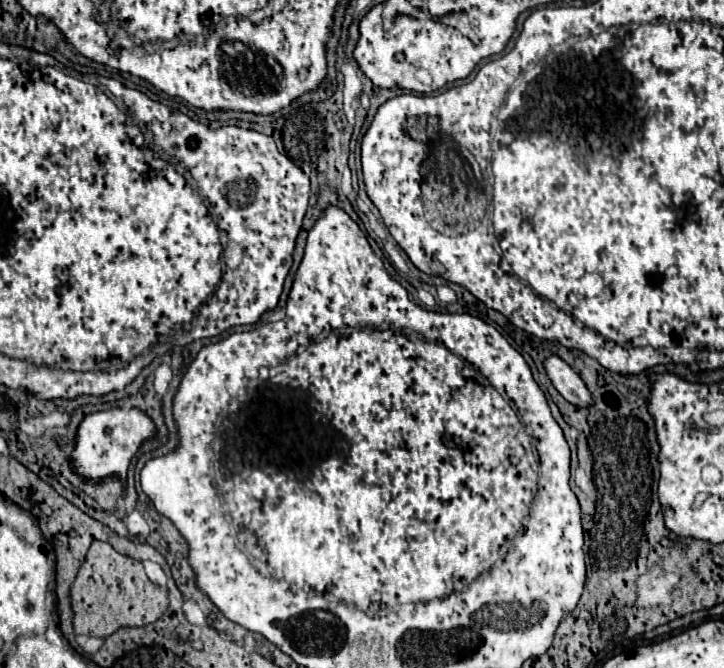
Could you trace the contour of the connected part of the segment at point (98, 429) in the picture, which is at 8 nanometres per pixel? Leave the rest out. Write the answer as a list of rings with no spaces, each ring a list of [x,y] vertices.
[[[111,408],[111,410],[95,412],[87,416],[79,426],[77,444],[73,450],[73,466],[81,476],[87,476],[87,478],[101,480],[109,474],[119,474],[125,478],[133,454],[143,444],[143,440],[153,434],[155,434],[153,420],[141,410]]]

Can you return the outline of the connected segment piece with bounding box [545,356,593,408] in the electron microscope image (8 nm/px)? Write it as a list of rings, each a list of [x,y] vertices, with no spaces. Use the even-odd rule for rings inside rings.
[[[559,356],[547,358],[545,360],[545,370],[547,370],[547,376],[551,378],[553,386],[559,390],[559,394],[567,402],[571,402],[579,408],[593,406],[593,398],[591,398],[591,392],[587,390],[587,384]]]

